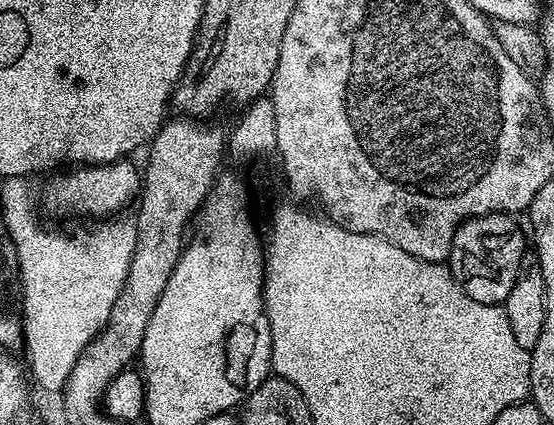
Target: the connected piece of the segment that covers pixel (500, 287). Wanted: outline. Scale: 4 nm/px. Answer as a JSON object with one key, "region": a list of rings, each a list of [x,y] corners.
{"region":[[[490,212],[474,216],[455,231],[449,267],[473,302],[502,305],[509,298],[509,290],[513,290],[524,267],[523,251],[529,248],[528,233],[515,220],[518,219],[509,212]]]}

